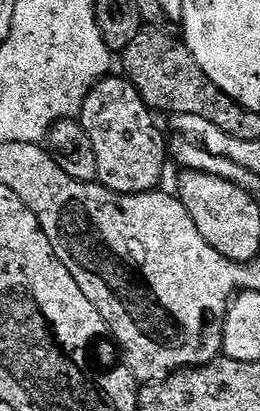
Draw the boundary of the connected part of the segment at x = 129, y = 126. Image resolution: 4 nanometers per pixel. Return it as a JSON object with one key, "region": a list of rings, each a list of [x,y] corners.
{"region":[[[109,74],[88,91],[78,119],[86,134],[90,134],[94,154],[98,157],[96,180],[104,187],[122,194],[154,192],[161,187],[170,148],[155,118],[153,109],[123,75]]]}

